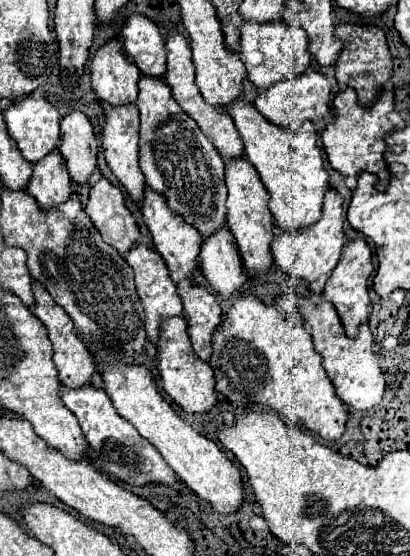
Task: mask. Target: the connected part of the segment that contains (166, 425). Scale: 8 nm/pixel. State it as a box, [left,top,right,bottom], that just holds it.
[99,362,243,514]

